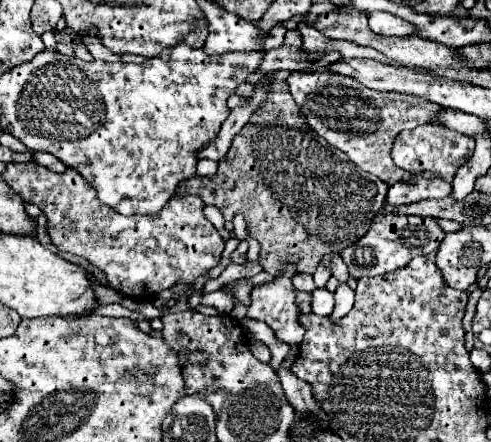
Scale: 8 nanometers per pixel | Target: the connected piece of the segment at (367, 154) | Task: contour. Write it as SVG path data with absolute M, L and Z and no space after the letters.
M291 72L287 84L309 126L331 146L343 150L353 164L369 174L375 174L389 186L397 180L411 178L405 170L393 164L389 152L399 132L415 128L417 124L433 122L433 114L439 110L433 102L399 92L377 92L365 88L351 76L333 72Z

